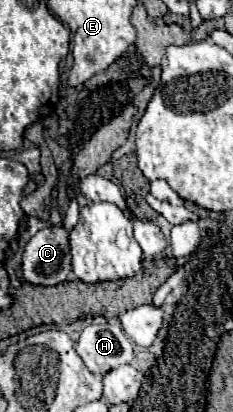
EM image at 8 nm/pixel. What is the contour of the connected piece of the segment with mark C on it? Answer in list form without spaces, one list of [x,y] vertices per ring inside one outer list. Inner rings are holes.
[[[72,199],[66,209],[66,221],[64,225],[52,225],[46,229],[40,229],[24,247],[22,253],[22,279],[32,285],[58,285],[64,283],[72,271],[70,265],[70,241],[68,231],[76,225],[78,219],[78,201]]]

